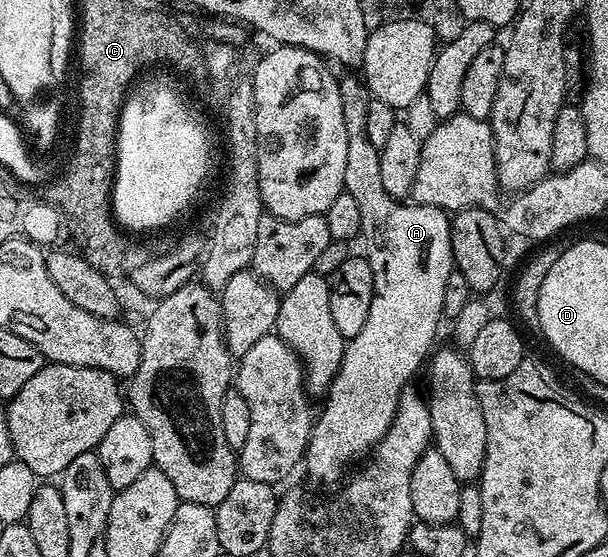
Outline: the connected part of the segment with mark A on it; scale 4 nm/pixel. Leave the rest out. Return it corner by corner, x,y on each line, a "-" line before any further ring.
360,75
342,76
338,79
341,92
341,106
344,113
346,140
355,142
355,134
359,137
359,154
365,161
371,162
371,174
374,175
373,186
367,194
358,191
355,194
357,205
361,208
361,242
367,245
365,257
373,268
375,281
375,299
369,304
369,320
365,320
365,328
357,332
344,345
343,363
333,380
331,389
325,395
327,407
318,411
311,428
311,438
307,442
305,467
319,482
340,481
339,476
346,468
347,462
354,458
362,459
374,450
385,436
385,432
393,422
393,416
399,407
399,397
404,390
412,385
411,377
424,369
433,347
436,345
435,333
439,330
439,322
443,318
441,299
445,297
445,284
455,265
451,251
451,221
448,211
439,206
417,206
403,200
390,198
382,187
380,154
377,146
368,138
365,131
366,113
371,101
370,91

